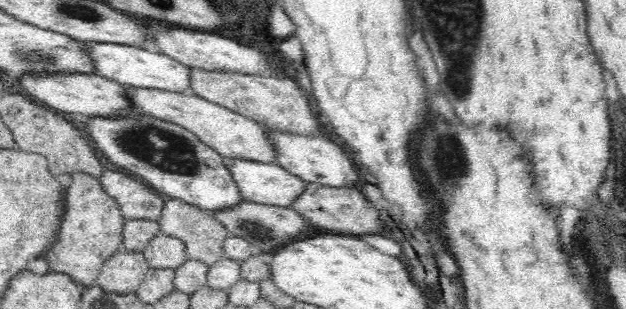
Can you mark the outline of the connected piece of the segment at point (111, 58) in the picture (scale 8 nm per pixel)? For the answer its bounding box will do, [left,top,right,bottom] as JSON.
[82,41,190,94]

